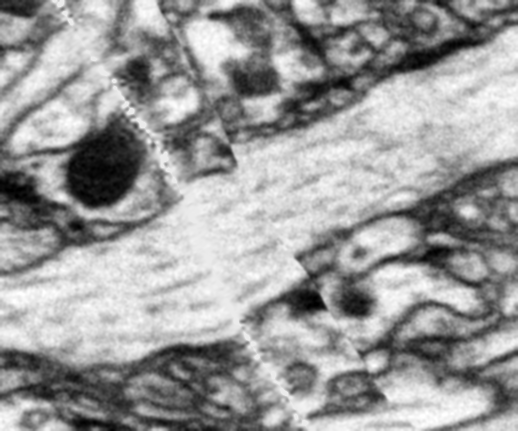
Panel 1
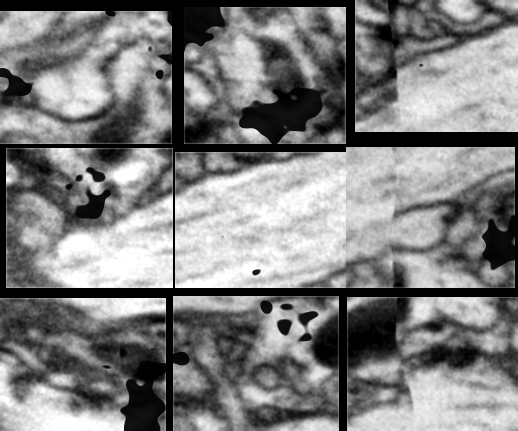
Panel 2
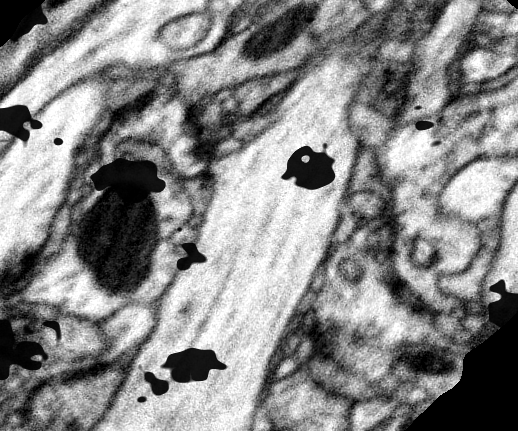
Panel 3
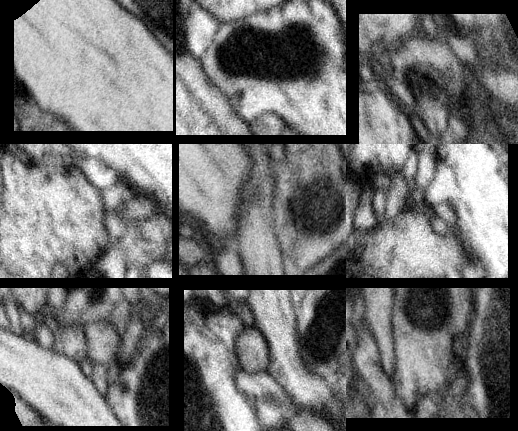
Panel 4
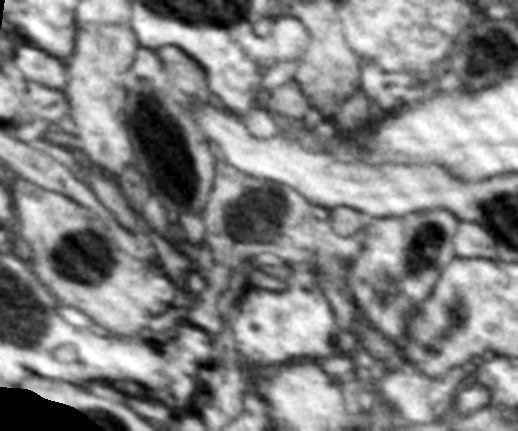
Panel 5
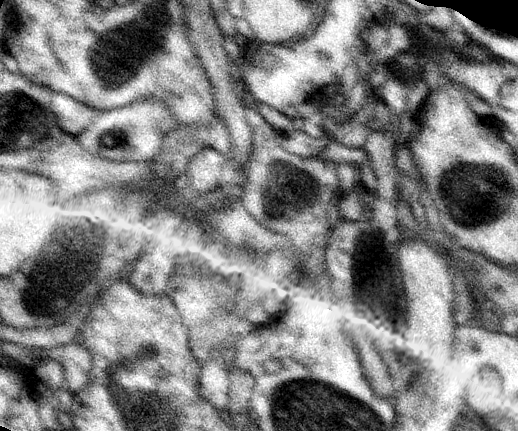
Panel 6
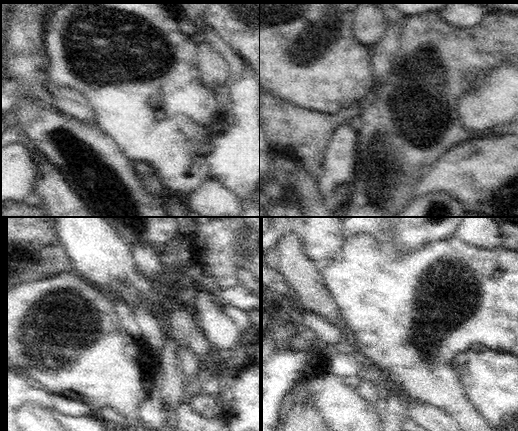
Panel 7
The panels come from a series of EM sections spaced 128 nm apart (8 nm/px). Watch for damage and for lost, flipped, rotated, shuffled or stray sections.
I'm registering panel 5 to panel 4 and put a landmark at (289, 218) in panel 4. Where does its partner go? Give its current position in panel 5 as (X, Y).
(269, 194)

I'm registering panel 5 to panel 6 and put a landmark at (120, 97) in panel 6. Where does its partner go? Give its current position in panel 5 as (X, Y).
(439, 269)

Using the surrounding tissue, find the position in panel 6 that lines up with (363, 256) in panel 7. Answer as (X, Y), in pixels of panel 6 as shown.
(175, 136)

